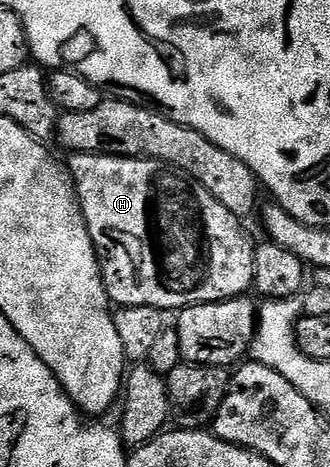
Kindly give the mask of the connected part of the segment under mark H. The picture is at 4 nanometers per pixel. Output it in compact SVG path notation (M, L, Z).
M73 153L67 158L66 169L76 190L76 200L83 217L83 224L87 230L87 237L91 247L95 250L95 259L99 262L99 278L103 284L103 292L113 306L116 307L150 307L157 311L172 309L179 311L190 305L205 305L215 301L230 301L233 297L242 297L249 292L252 286L252 250L253 242L248 242L244 234L241 218L233 216L215 201L213 197L205 196L204 202L192 194L193 186L179 172L158 161L148 161L145 157L107 157L97 153Z

